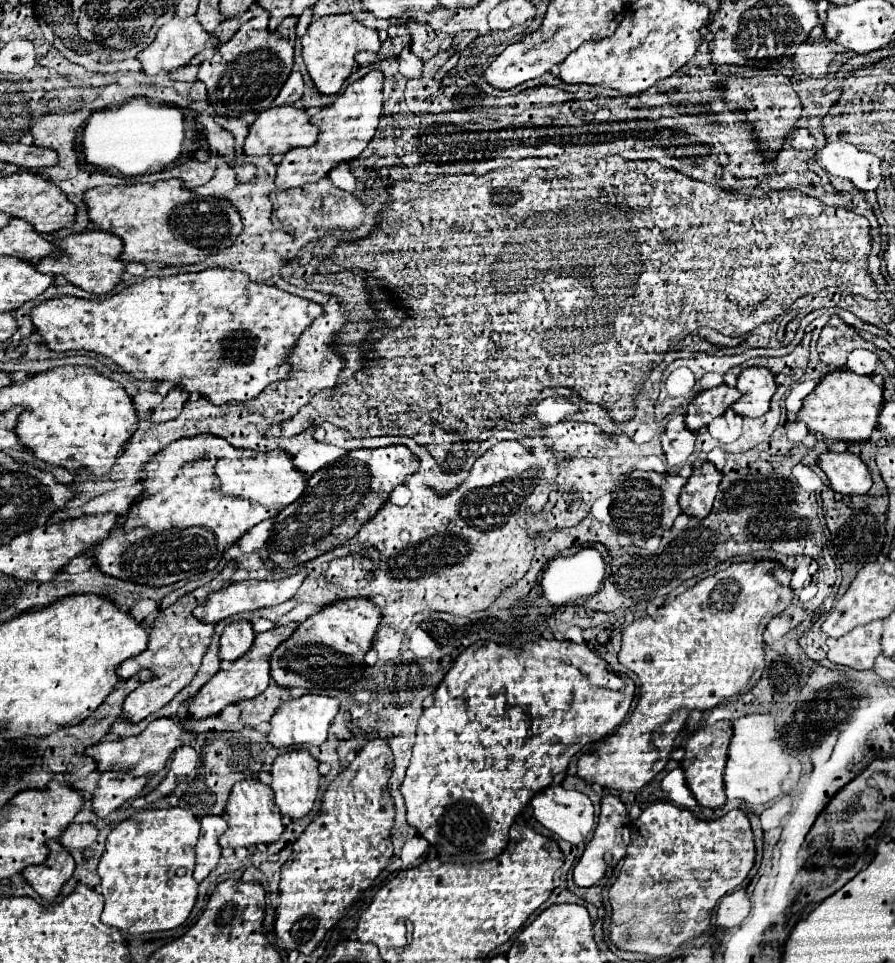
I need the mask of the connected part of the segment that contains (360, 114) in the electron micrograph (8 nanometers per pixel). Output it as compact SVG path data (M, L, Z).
M369 71L365 77L347 85L343 95L337 97L333 105L325 107L323 111L311 117L311 123L319 127L317 143L311 147L295 147L287 151L277 167L275 185L279 189L291 189L301 187L305 183L315 183L323 179L337 163L359 157L359 153L367 147L367 143L375 135L381 113L383 113L383 73Z

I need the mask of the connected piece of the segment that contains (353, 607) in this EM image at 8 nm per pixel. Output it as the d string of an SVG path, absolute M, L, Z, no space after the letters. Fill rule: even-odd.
M343 599L301 621L297 631L271 655L271 677L281 687L345 689L357 683L367 669L363 657L373 645L381 611L369 599Z

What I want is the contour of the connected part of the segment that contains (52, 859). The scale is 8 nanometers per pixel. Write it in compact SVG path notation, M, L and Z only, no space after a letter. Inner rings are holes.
M53 839L49 843L47 861L23 869L23 877L47 903L53 903L59 897L61 887L71 879L73 871L75 871L75 861L71 853L59 841Z

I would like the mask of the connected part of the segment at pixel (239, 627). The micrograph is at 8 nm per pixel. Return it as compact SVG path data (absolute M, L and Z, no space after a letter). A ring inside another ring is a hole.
M243 619L231 621L221 633L219 657L225 661L239 659L253 645L253 639L255 639L255 631L253 631L253 625L249 621L243 621Z

